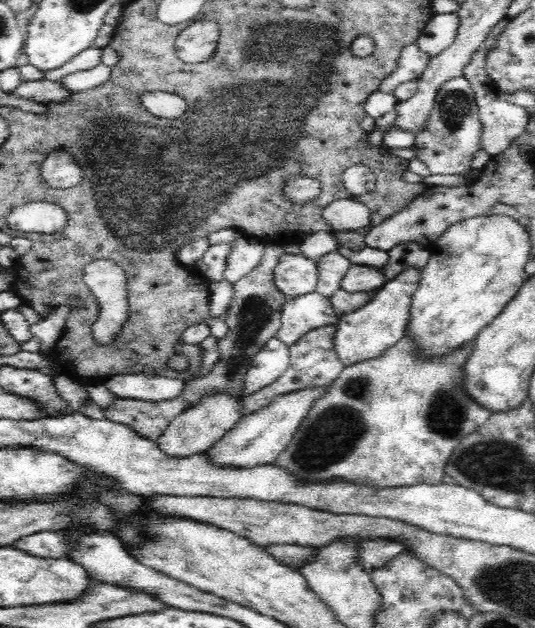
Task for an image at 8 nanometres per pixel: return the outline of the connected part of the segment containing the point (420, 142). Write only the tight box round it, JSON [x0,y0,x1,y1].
[415,75,483,175]

